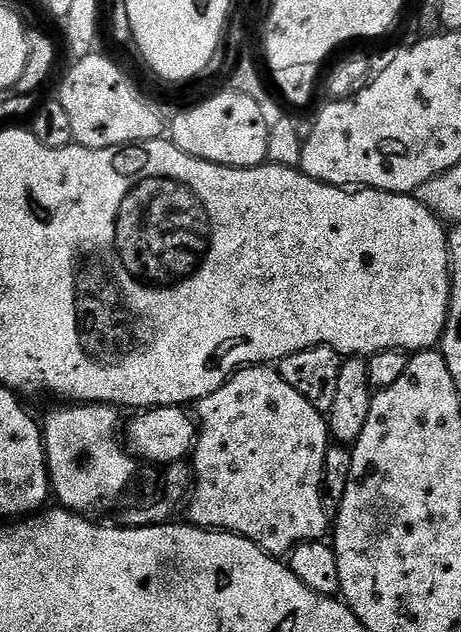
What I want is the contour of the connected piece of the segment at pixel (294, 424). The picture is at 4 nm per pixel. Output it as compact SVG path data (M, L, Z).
M252 365L238 370L226 384L196 402L200 422L198 444L192 454L193 488L188 497L189 524L221 529L252 539L273 557L289 554L306 541L321 541L328 533L323 496L326 450L332 445L327 418L300 391L284 383L277 368Z

